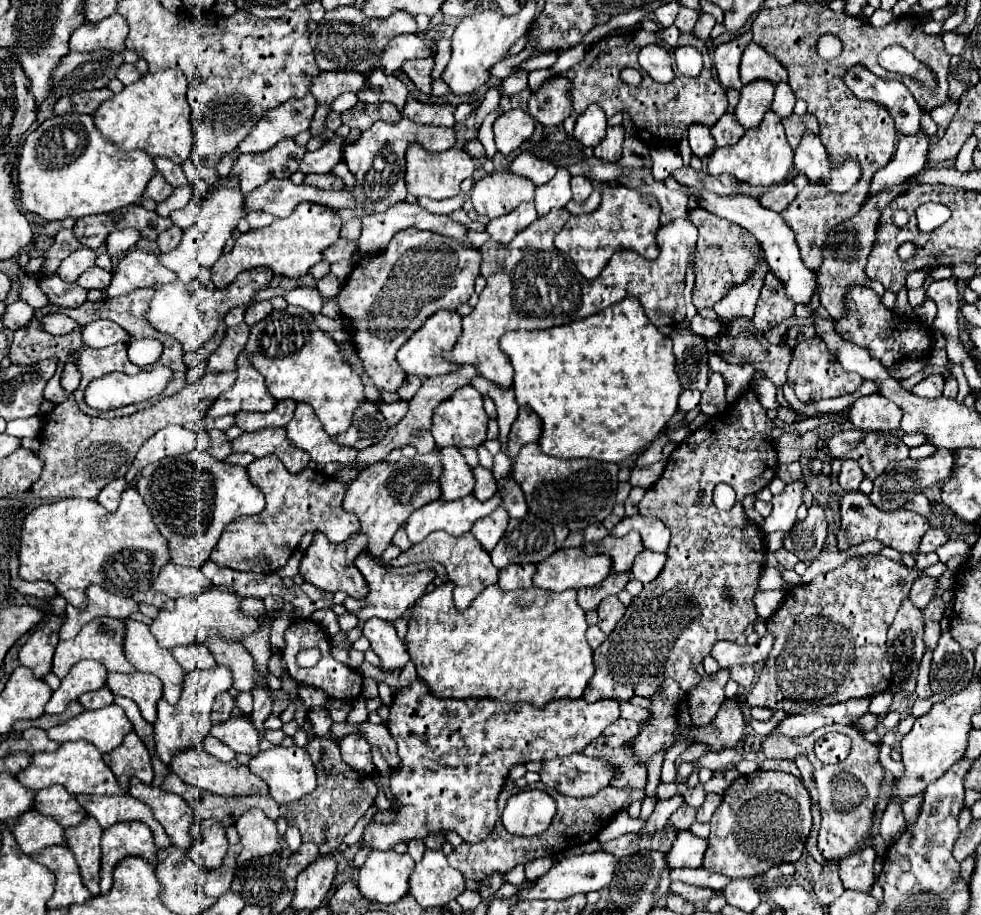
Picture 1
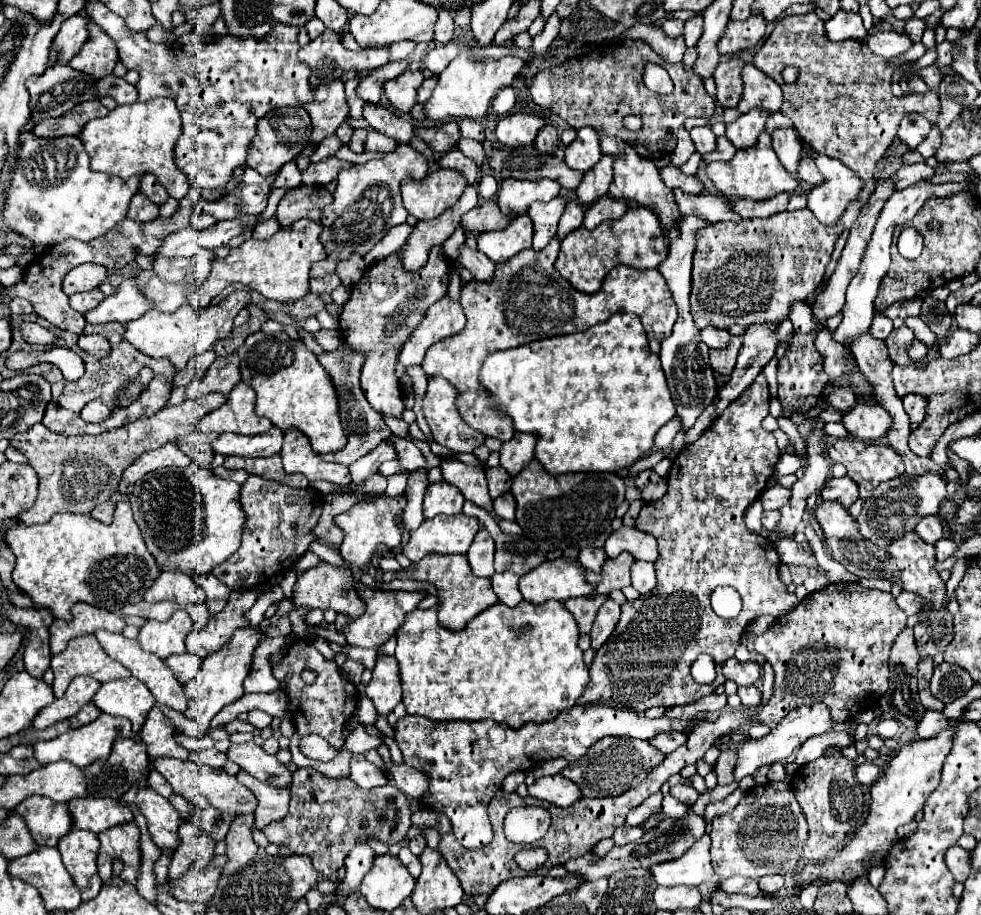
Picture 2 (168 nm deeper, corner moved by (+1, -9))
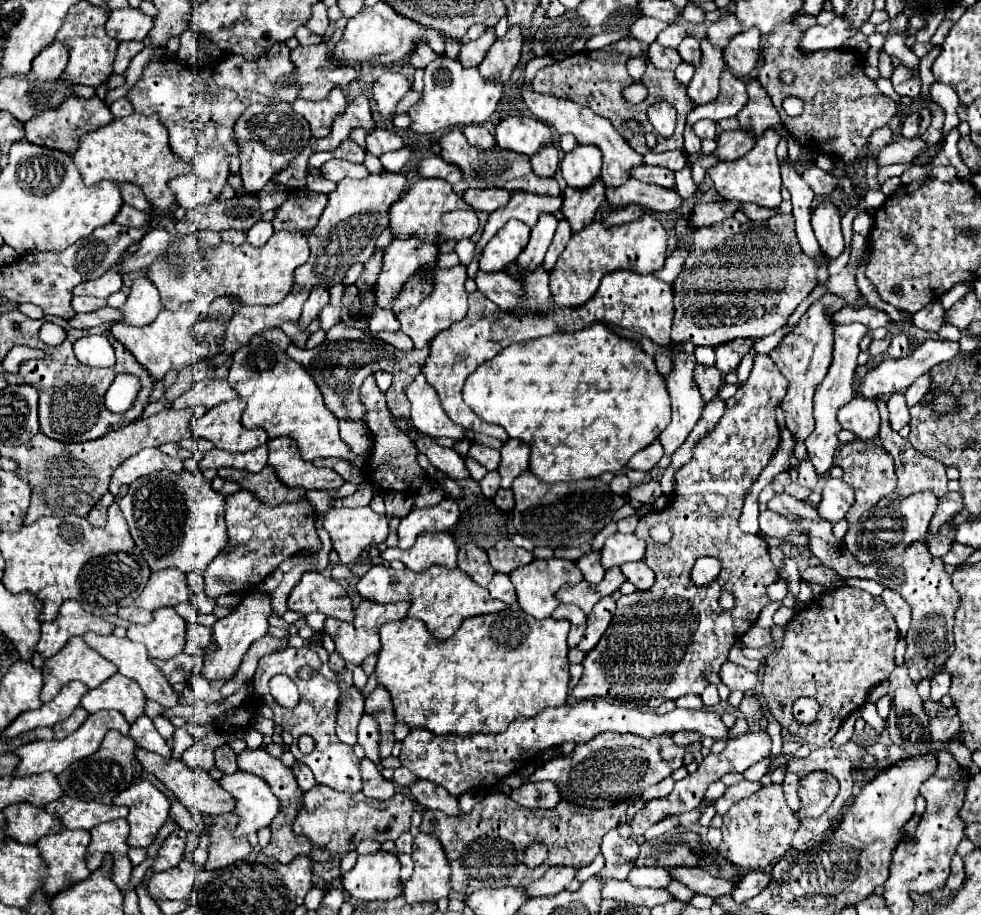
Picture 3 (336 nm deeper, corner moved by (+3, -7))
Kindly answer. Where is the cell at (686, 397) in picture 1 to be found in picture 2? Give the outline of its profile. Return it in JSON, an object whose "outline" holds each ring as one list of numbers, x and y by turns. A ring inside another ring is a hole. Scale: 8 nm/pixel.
{"outline":[[678,415,674,419,670,419,658,433,656,433,656,439,654,439,654,449,666,449,672,445,676,433,678,433]]}

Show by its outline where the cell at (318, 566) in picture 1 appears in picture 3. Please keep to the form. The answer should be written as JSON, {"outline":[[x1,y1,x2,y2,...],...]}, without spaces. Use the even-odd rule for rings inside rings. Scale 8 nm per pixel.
{"outline":[[316,571,302,575,298,585,288,595,288,609,304,617,308,613,320,611,326,617,336,617,340,621,354,619,352,599,348,591,336,579]]}

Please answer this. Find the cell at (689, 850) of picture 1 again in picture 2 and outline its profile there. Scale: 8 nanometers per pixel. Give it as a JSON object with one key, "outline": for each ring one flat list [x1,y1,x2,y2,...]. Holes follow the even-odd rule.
{"outline":[[704,835,682,857,654,865,650,869,654,881,664,887,676,887,676,885,698,887,700,883,704,883,714,875,708,851,710,851,710,837]]}

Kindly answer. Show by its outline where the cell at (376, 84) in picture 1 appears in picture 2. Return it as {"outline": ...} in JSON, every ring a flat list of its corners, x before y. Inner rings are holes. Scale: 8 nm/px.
{"outline":[[364,105,364,117,372,129,392,137,398,143,408,143,414,135,414,127,406,115,398,115,394,109,384,105]]}

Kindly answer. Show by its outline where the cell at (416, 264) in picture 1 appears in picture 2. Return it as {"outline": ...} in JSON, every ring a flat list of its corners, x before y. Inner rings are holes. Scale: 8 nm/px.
{"outline":[[434,245,434,249,430,249,428,263,414,273,402,273,402,261,398,261,396,251,370,265,364,277,352,287,350,299,340,313,340,329,342,335,346,335,346,345,356,353,366,355,360,373,360,385,366,399,378,413,402,417,402,389,394,373,398,353,412,331,426,317,428,307,446,297,450,271,454,271,454,267,450,265,450,259,446,257,442,245]]}

